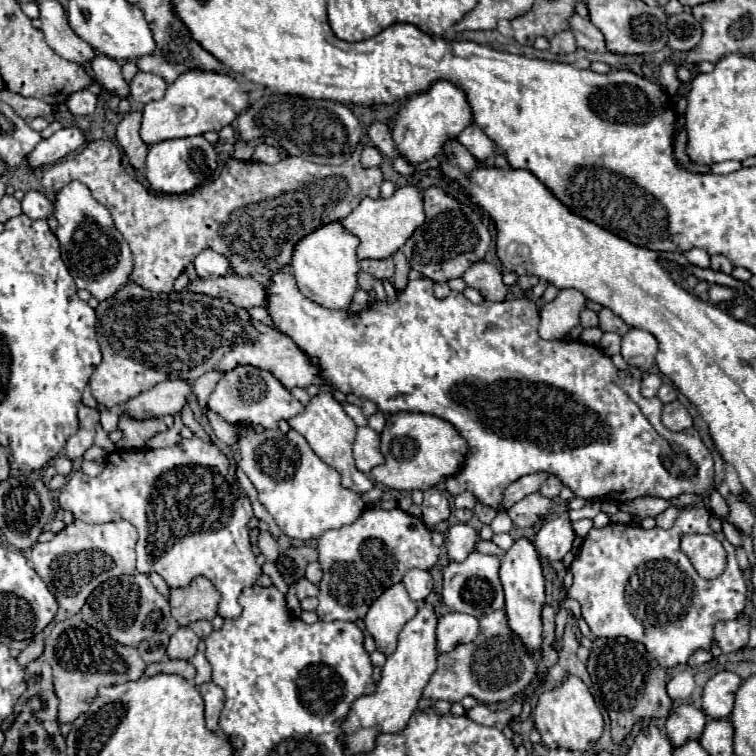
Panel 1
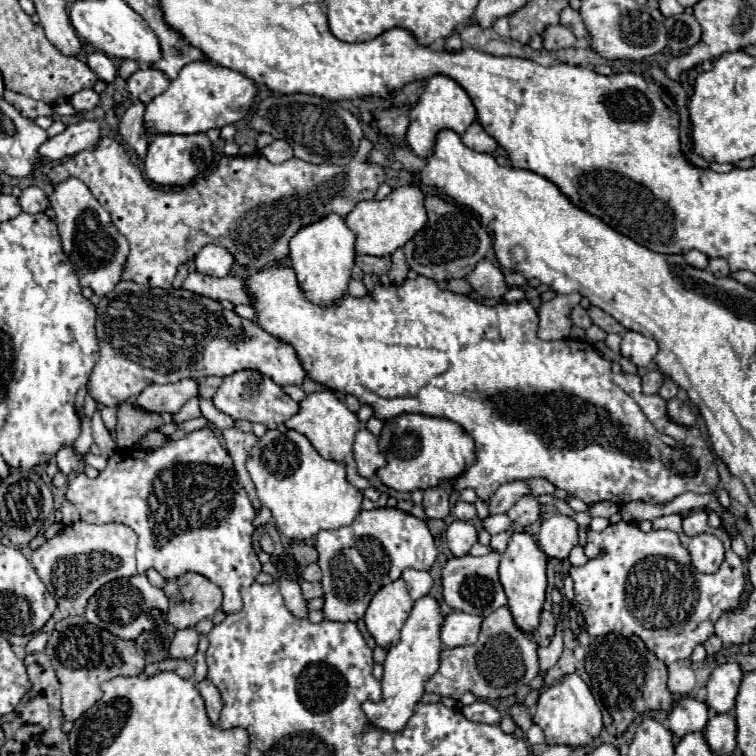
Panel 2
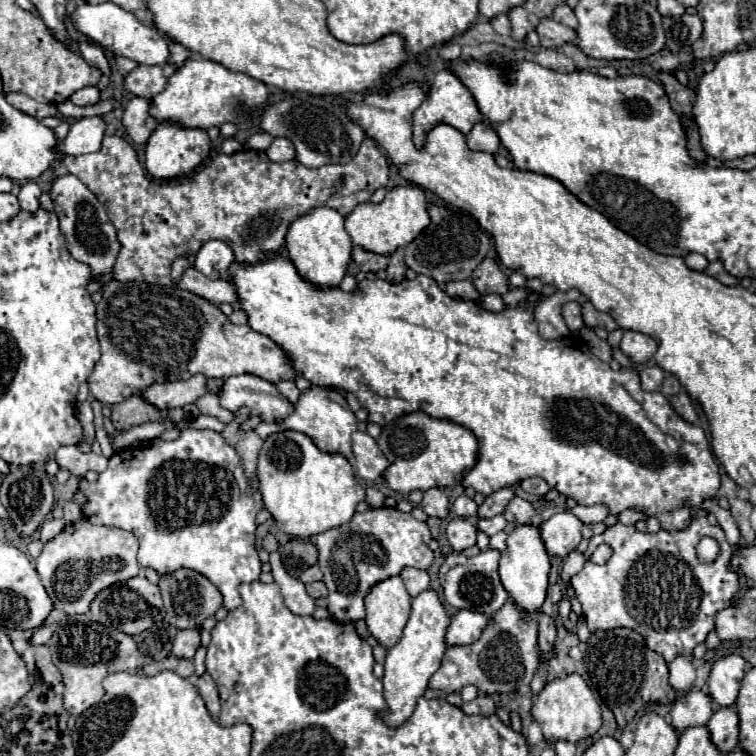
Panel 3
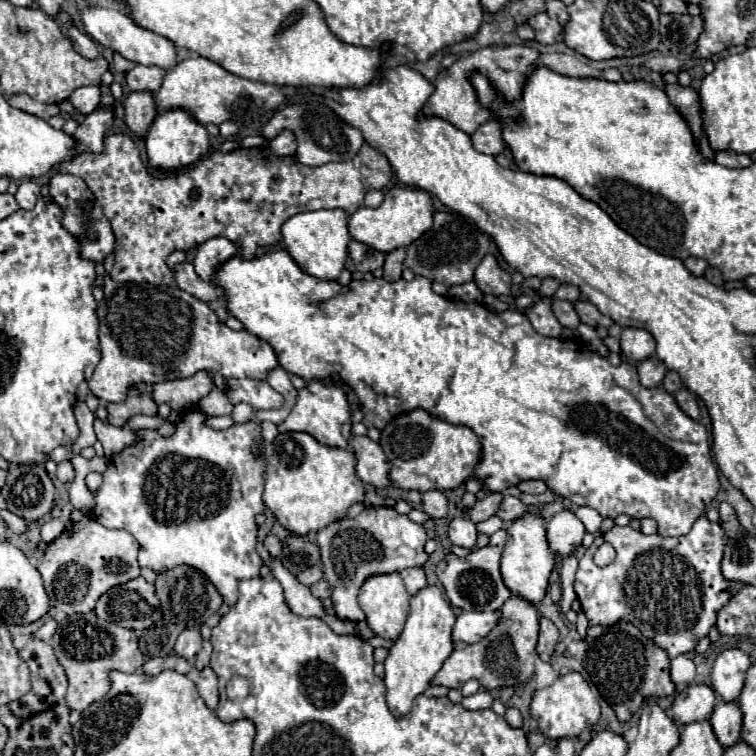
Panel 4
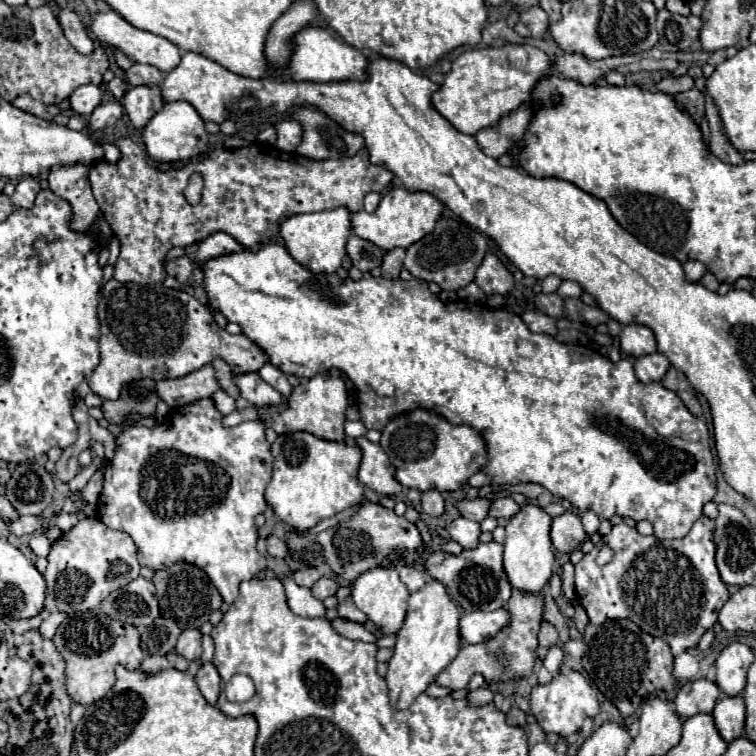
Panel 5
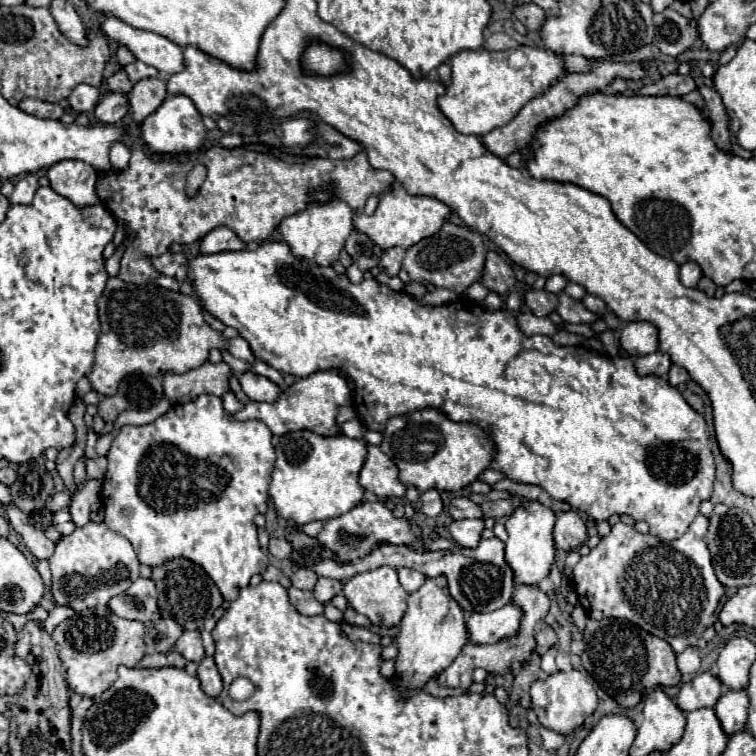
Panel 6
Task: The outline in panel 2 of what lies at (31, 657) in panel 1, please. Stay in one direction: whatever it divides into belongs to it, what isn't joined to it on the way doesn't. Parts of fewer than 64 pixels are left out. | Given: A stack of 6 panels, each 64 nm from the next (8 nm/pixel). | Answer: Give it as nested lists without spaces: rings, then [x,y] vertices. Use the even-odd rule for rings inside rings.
[[[36,632],[32,636],[32,640],[26,644],[26,654],[34,654],[34,652],[44,652],[44,646],[46,646],[46,640],[48,640],[48,634],[46,632]]]

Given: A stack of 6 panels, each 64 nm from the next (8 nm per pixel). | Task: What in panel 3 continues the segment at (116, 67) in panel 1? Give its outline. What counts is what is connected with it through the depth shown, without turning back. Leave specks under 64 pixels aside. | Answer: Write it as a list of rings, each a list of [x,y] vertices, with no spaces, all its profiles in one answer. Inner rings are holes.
[[[80,40],[80,42],[78,42],[78,48],[80,48],[84,60],[86,60],[90,66],[94,66],[94,68],[98,68],[102,74],[110,76],[110,64],[108,64],[108,60],[106,60],[106,56],[104,56],[104,50],[102,50],[100,46],[96,46],[96,44],[88,42],[88,40]]]

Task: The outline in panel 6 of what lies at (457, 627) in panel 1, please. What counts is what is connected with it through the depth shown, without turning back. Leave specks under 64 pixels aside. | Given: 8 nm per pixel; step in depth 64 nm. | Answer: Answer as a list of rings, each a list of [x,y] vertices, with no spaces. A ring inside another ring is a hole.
[[[506,604],[496,612],[476,612],[466,620],[468,638],[476,644],[494,644],[496,640],[510,638],[520,628],[520,608]]]

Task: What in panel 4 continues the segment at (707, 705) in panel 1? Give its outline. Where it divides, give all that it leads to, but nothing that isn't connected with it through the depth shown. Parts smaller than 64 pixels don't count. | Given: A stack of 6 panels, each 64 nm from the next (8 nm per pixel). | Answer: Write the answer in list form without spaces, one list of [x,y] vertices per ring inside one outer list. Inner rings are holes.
[[[738,648],[724,650],[712,668],[712,690],[724,700],[724,702],[736,702],[740,696],[740,690],[744,686],[746,670],[750,668],[752,660]]]

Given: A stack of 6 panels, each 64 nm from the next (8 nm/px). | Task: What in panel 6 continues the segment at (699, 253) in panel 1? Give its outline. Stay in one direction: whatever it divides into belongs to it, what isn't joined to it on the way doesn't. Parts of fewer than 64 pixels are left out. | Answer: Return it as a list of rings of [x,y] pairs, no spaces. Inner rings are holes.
[[[686,262],[686,264],[680,268],[680,280],[682,280],[684,286],[694,288],[700,278],[702,278],[702,268],[700,268],[696,262]]]

